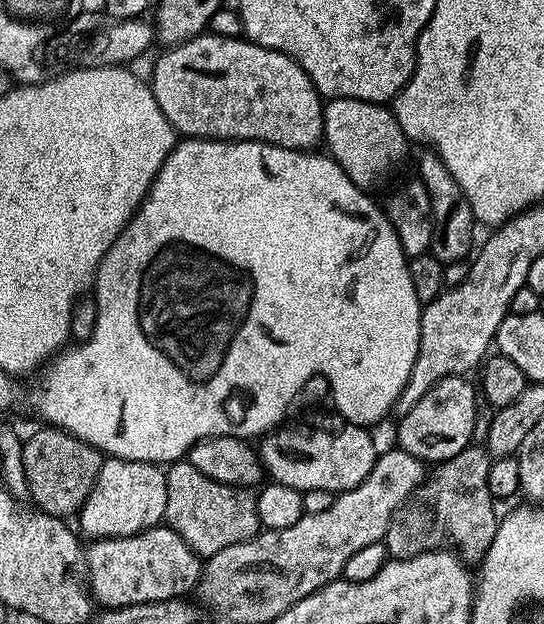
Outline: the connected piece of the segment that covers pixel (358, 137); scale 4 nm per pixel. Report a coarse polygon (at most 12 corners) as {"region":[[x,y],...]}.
{"region":[[336,97],[322,109],[326,150],[373,191],[409,140],[390,108]]}

